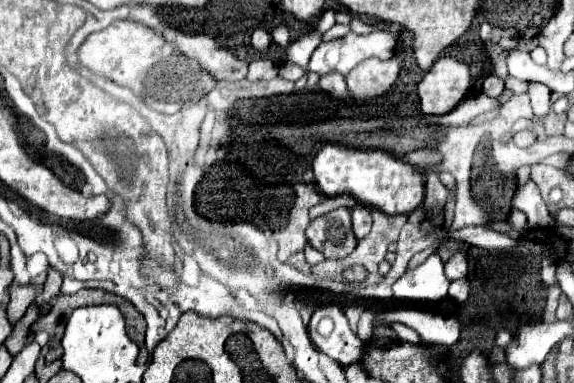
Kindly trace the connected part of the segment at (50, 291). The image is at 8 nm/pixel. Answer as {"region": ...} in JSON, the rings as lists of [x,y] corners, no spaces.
{"region":[[[49,269],[47,281],[45,281],[45,285],[43,285],[43,291],[41,291],[41,295],[37,297],[37,301],[35,301],[41,309],[45,309],[45,307],[49,305],[49,301],[59,295],[61,281],[63,281],[63,279],[61,279],[61,273],[57,273],[57,269]]]}

